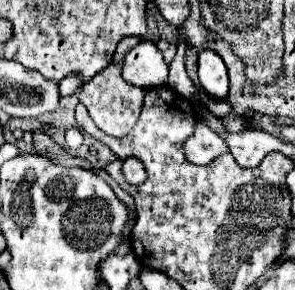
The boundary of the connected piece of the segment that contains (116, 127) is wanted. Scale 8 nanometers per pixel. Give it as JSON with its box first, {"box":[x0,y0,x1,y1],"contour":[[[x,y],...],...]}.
{"box":[79,37,143,138],"contour":[[[125,37],[119,41],[117,51],[113,55],[111,67],[105,67],[103,71],[99,71],[99,75],[95,75],[87,85],[83,85],[79,99],[81,103],[89,109],[89,115],[93,117],[95,125],[105,131],[107,135],[113,135],[115,138],[122,138],[133,129],[139,111],[141,111],[141,103],[143,103],[143,89],[139,87],[131,87],[129,83],[123,81],[121,71],[119,71],[119,61],[123,59],[123,55],[127,51],[131,51],[131,47],[135,47],[141,41],[141,37]]]}

